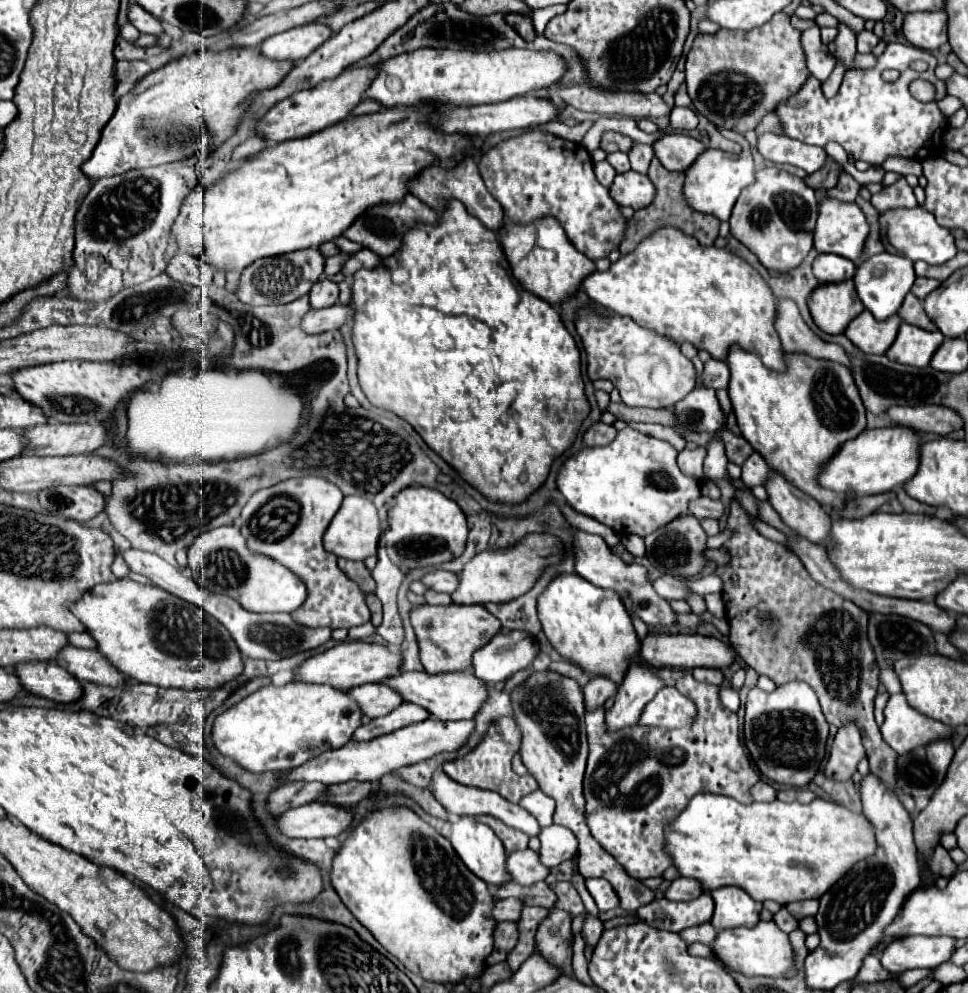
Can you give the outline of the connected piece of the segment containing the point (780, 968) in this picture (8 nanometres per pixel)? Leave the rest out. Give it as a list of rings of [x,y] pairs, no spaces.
[[[759,921],[753,929],[737,927],[719,931],[713,943],[713,953],[721,965],[745,977],[781,977],[793,965],[793,949],[789,937],[775,925],[775,921]]]

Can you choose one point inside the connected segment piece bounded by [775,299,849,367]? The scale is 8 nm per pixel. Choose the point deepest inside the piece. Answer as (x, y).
(795, 335)

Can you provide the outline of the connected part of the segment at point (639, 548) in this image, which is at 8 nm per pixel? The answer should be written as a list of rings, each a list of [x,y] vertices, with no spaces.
[[[625,535],[625,537],[621,539],[621,543],[623,543],[625,549],[627,549],[631,555],[635,555],[635,557],[641,557],[641,555],[645,553],[645,543],[643,543],[643,539],[641,539],[639,535]]]

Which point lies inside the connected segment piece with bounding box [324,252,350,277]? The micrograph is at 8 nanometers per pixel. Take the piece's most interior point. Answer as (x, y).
(333, 265)

